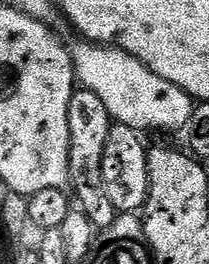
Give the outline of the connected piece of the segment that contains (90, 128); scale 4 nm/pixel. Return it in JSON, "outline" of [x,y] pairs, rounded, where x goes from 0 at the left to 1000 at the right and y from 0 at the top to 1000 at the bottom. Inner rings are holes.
{"outline":[[[397,330],[368,333],[335,375],[325,409],[325,462],[335,466],[335,701],[364,712],[364,746],[383,758],[378,788],[440,837],[464,871],[493,875],[536,856],[555,822],[555,788],[507,754],[507,723],[488,693],[488,587],[507,557],[507,527],[526,511],[545,470],[517,439],[488,375],[450,360],[450,345]]]}

